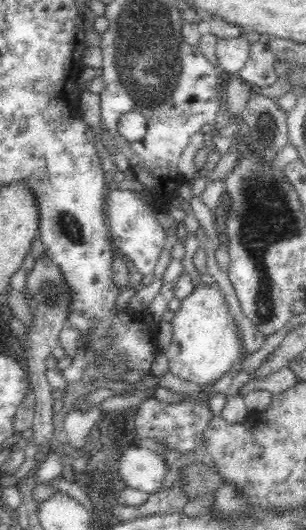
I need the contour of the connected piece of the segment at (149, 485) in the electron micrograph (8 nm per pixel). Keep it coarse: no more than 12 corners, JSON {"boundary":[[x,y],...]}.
{"boundary":[[137,442],[115,468],[125,486],[159,490],[169,463]]}

